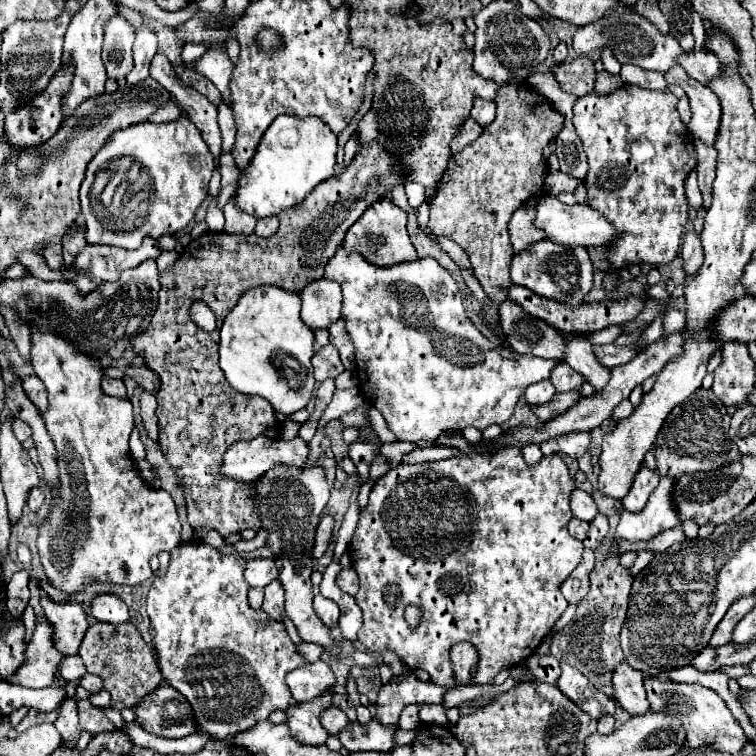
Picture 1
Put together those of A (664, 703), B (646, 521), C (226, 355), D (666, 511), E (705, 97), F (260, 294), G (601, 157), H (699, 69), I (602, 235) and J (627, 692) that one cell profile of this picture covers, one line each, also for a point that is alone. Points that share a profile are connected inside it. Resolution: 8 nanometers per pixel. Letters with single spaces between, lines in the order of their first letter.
A
B D
C F
E
G
H
I
J

